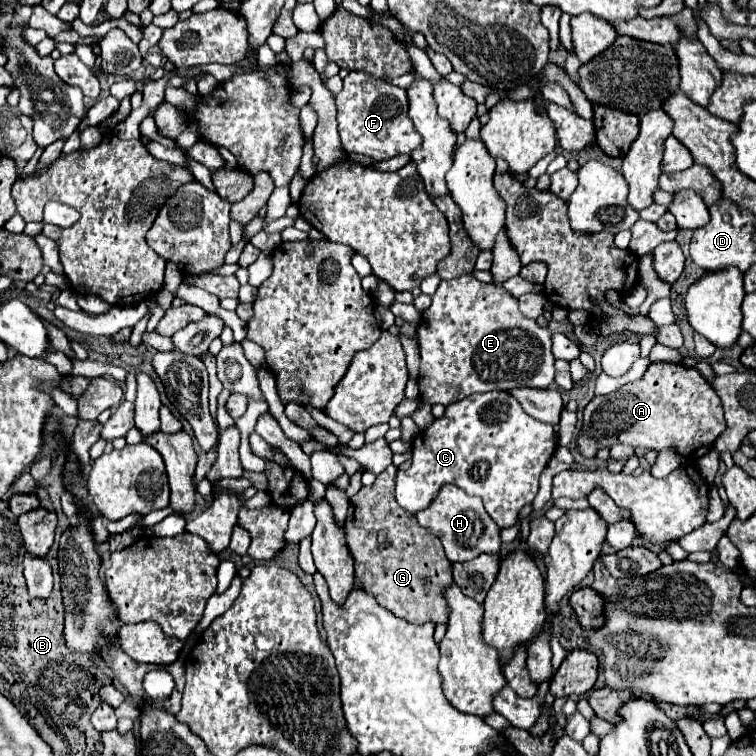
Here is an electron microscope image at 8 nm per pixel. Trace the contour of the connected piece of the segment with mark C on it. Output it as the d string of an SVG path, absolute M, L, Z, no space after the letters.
M509 392L467 396L449 404L445 414L413 440L411 466L397 474L397 502L415 514L431 504L443 484L455 484L469 496L479 496L499 528L509 528L517 522L519 510L537 496L539 476L555 448L553 426L525 414Z

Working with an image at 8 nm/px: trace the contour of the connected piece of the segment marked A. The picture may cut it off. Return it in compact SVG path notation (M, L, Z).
M653 362L639 380L625 384L607 396L595 396L585 406L577 444L585 458L595 458L601 448L611 448L619 442L655 452L673 448L687 460L699 460L713 450L715 440L725 430L727 420L723 416L721 400L713 386L695 368Z

